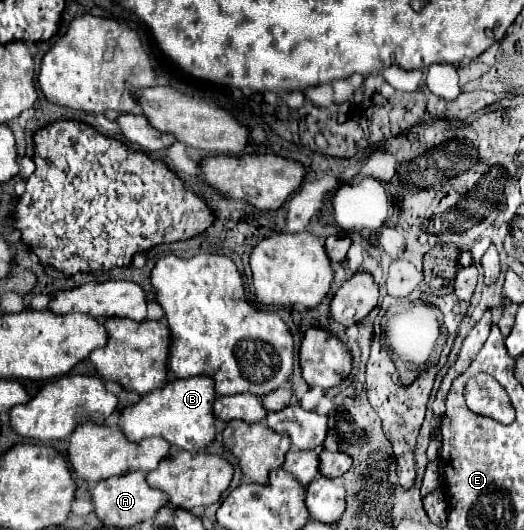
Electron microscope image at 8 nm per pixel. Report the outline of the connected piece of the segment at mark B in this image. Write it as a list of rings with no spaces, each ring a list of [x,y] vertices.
[[[187,377],[169,381],[163,389],[145,395],[137,405],[127,407],[121,413],[123,433],[131,441],[141,441],[145,437],[165,437],[173,447],[183,451],[201,451],[215,441],[215,389],[211,377]]]

